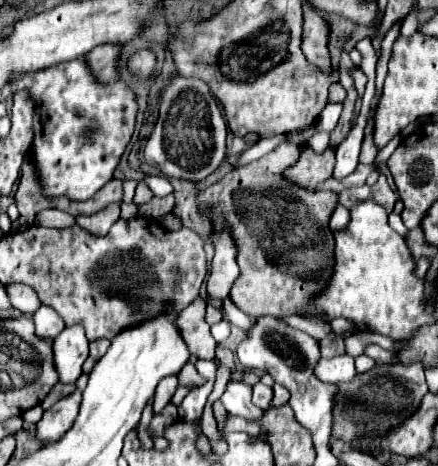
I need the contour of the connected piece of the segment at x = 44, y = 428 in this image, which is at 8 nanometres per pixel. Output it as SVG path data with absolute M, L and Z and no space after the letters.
M75 391L63 399L59 399L51 409L46 410L41 421L37 423L37 437L41 441L53 443L67 429L71 429L78 415L81 399L82 393Z

